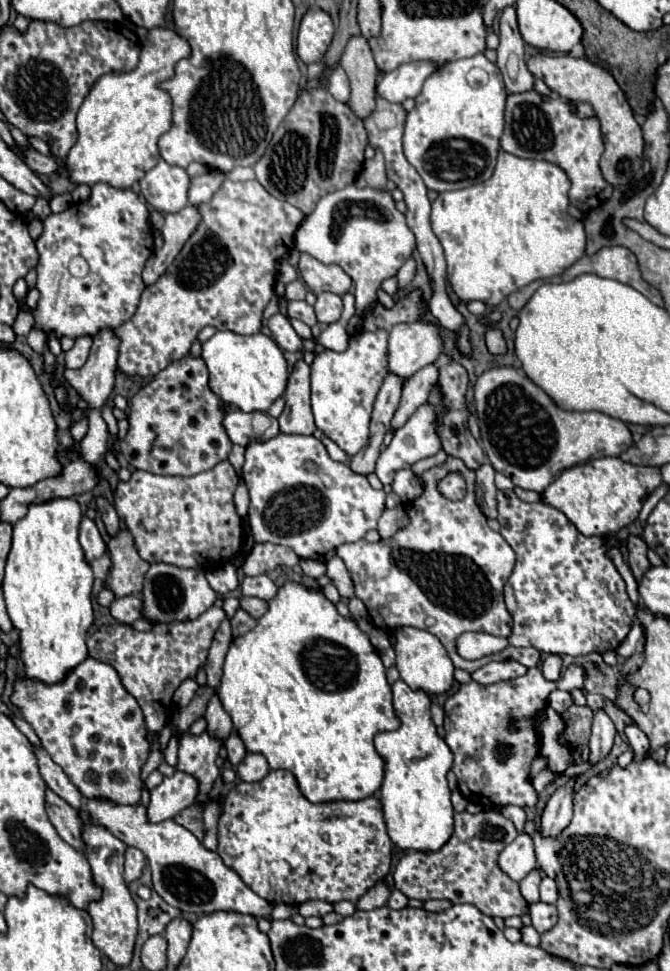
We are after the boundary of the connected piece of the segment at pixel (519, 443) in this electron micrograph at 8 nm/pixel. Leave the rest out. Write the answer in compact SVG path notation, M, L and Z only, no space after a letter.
M495 367L477 379L475 409L481 441L495 471L507 475L515 485L537 493L543 493L561 471L595 457L621 455L633 443L631 431L623 421L597 411L565 411L523 371L513 367Z

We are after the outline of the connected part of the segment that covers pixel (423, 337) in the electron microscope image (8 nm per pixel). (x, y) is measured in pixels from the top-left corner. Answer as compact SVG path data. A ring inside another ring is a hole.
M427 321L399 323L389 331L387 369L407 381L419 369L431 365L441 351L443 345L435 325Z

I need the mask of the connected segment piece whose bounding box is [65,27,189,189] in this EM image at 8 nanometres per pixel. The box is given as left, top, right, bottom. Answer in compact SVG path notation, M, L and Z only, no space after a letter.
M157 27L149 31L137 69L127 71L127 73L107 73L95 81L83 105L79 107L79 113L77 113L77 135L79 137L65 159L65 169L67 169L71 183L75 185L83 183L83 185L93 187L95 183L101 181L117 189L129 189L149 169L153 169L153 165L157 165L159 161L157 139L171 127L171 99L163 89L159 89L159 83L173 77L173 65L187 55L189 55L189 45L183 37L179 37L171 29Z

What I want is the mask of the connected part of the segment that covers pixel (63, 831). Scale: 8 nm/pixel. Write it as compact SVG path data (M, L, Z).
M47 791L47 815L53 827L57 829L59 837L69 843L77 851L85 851L85 843L81 841L81 817L79 813L69 807L59 795Z

